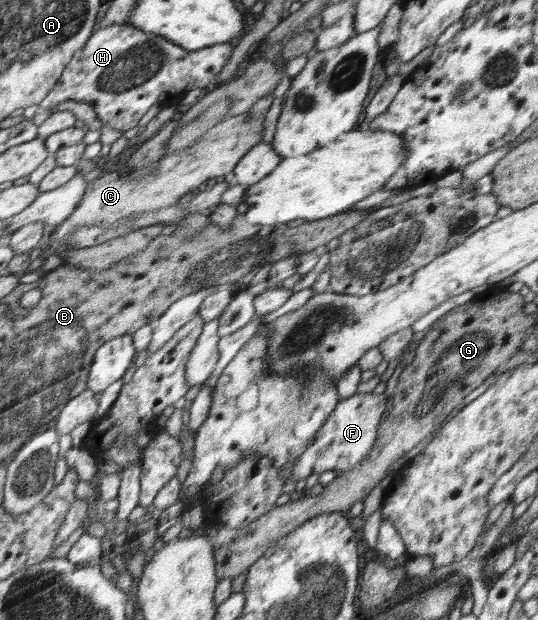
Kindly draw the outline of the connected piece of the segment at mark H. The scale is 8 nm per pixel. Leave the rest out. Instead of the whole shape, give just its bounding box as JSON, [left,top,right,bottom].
[39,23,233,132]

